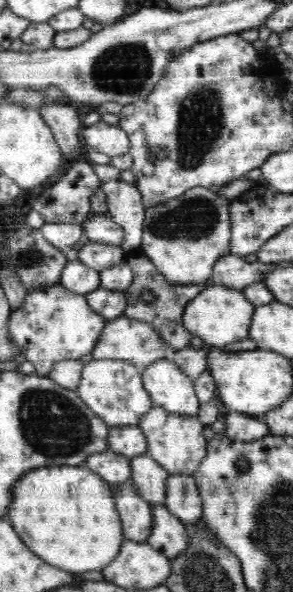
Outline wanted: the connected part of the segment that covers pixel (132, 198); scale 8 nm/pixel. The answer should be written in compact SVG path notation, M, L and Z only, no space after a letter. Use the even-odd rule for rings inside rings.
M118 178L106 181L101 189L107 198L108 215L125 232L125 242L119 247L126 253L139 251L146 210L137 187Z

